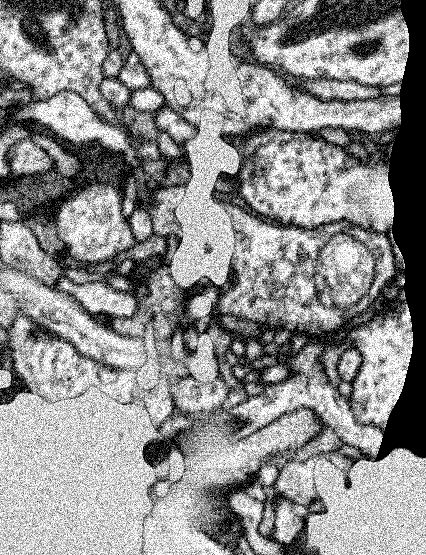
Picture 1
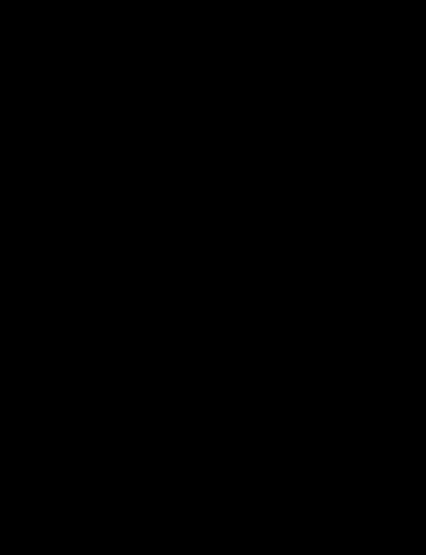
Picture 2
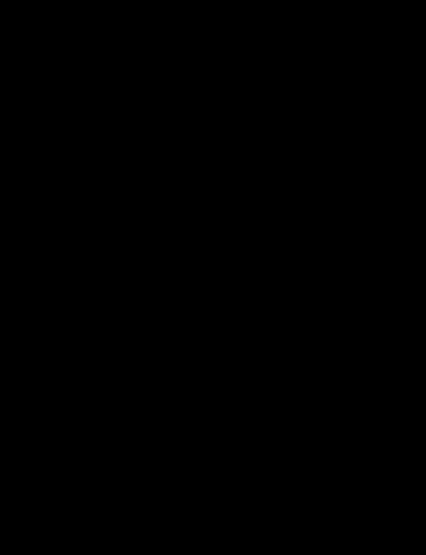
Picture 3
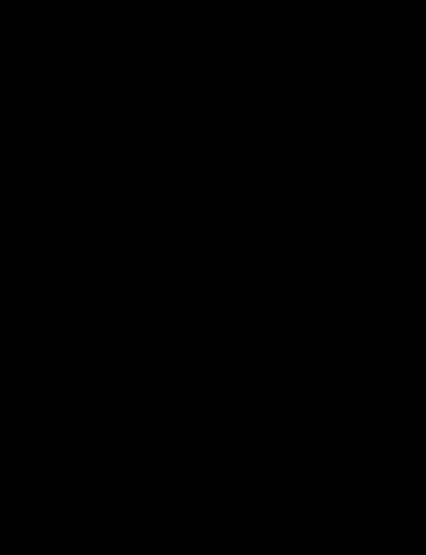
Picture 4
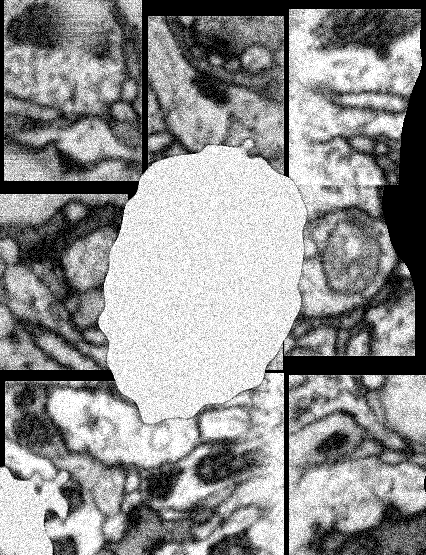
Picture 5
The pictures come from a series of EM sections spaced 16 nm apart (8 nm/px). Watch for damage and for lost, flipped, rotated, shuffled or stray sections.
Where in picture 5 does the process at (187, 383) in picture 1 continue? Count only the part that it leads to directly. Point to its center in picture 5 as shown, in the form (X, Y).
(220, 425)

